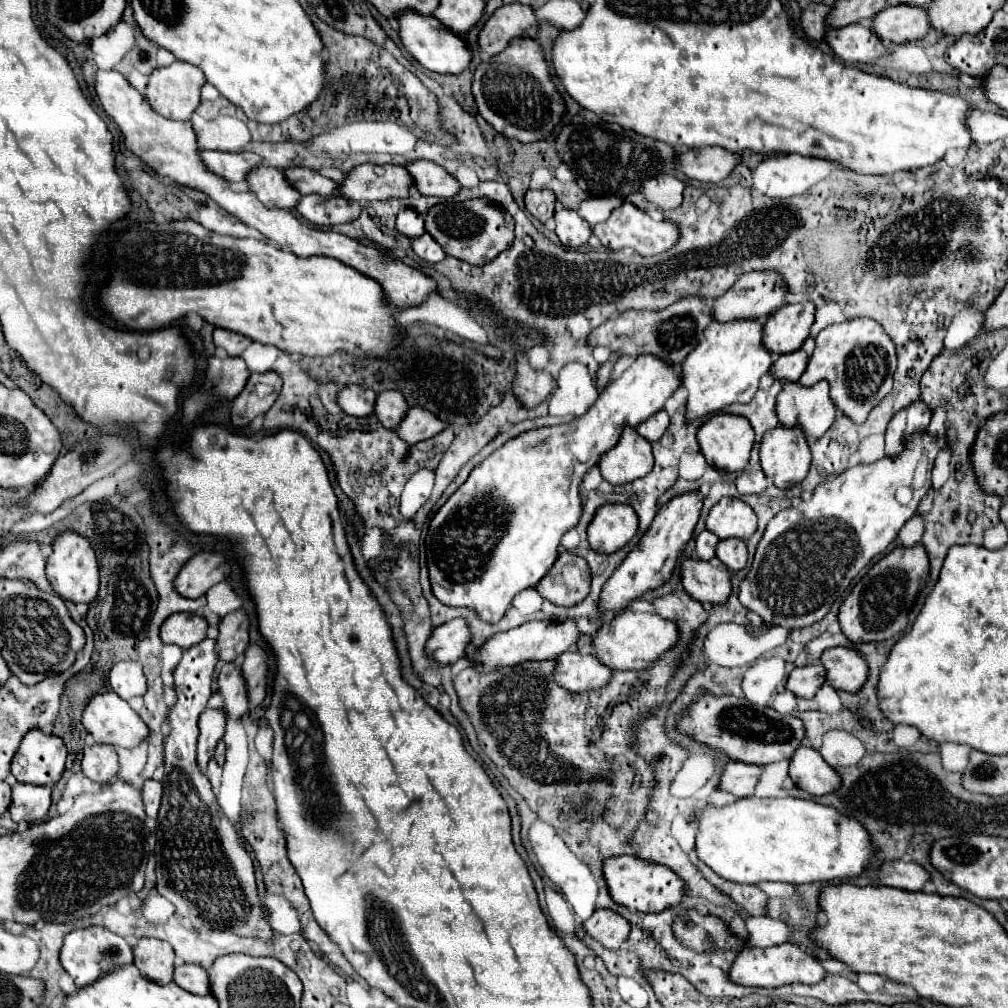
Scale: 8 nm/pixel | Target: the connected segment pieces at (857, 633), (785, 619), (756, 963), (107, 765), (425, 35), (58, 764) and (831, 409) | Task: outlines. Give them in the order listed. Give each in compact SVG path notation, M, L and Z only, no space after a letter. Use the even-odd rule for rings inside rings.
M919 544L911 548L895 548L883 556L871 570L855 584L851 594L839 608L841 632L849 642L881 642L897 636L907 626L907 614L929 574L929 558Z
M927 434L909 436L909 446L897 458L883 458L875 464L861 464L845 470L835 480L823 482L815 488L813 498L801 502L785 512L779 512L765 528L757 552L747 574L749 592L743 592L743 584L739 586L739 602L759 614L765 626L783 626L787 630L797 630L805 626L813 626L823 620L829 612L831 604L845 592L851 580L869 566L869 562L885 552L885 548L895 540L897 532L903 524L915 514L917 504L931 488L931 468L939 450L945 448L945 438L929 440ZM927 468L927 480L923 484L915 482L915 470Z
M781 944L773 948L743 948L731 970L729 970L729 980L733 984L741 986L753 986L753 988L779 988L785 984L815 984L825 976L825 970L817 964L817 960L811 956L809 950L793 946L793 944Z
M95 744L83 750L83 772L93 782L111 782L119 772L117 752L113 746Z
M407 8L407 12L397 12L395 16L399 24L399 38L405 46L405 50L427 70L439 72L439 74L461 74L471 60L471 52L467 44L453 34L449 28L445 28L437 18L433 16L421 16L419 12L415 14L413 10Z
M29 730L11 762L11 774L17 782L55 784L65 770L67 748L63 740L51 732Z
M825 380L813 386L785 382L777 396L777 416L781 424L799 424L807 438L823 436L835 420L835 404L829 398Z

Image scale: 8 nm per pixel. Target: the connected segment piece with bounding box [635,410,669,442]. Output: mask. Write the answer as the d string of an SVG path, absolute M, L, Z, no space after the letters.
M661 410L661 412L649 416L649 420L645 420L645 424L639 424L635 430L643 438L647 438L649 442L655 442L655 440L659 440L665 434L667 426L669 426L669 414L665 410Z

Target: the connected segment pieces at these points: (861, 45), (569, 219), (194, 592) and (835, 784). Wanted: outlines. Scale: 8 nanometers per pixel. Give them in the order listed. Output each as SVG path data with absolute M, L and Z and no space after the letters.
M863 24L831 28L825 34L825 42L847 64L857 64L857 62L867 64L873 58L887 54L885 44Z
M557 208L555 210L555 222L557 222L555 234L559 236L563 246L579 248L579 246L587 244L587 240L591 236L591 226L575 210Z
M199 552L177 574L175 590L187 598L203 596L211 586L223 582L231 572L223 552Z
M801 746L793 754L789 762L789 776L797 788L815 796L823 796L839 788L839 774L821 758L815 748L809 746Z

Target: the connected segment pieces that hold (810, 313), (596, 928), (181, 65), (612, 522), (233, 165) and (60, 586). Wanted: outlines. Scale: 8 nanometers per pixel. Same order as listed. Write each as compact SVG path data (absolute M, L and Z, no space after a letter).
M813 302L787 304L787 306L779 308L773 316L769 316L765 320L765 346L775 354L785 354L785 352L799 350L811 334L809 324L813 324L813 320L815 320L815 304Z
M595 910L583 928L593 940L601 942L609 950L619 950L619 946L629 938L631 930L631 926L611 910Z
M175 60L171 66L155 68L151 72L149 82L147 82L147 88L145 88L145 96L147 96L149 106L157 114L161 114L165 118L171 118L171 120L189 120L191 114L195 112L195 108L201 102L199 88L201 88L203 82L205 82L205 76L203 76L203 72L197 66Z
M605 504L601 506L589 528L587 540L593 550L601 554L611 554L623 548L637 532L637 514L627 504Z
M201 150L199 152L203 164L207 168L225 178L227 182L243 182L253 166L263 162L253 152L217 152L217 150Z
M75 532L59 534L53 544L53 554L47 558L47 578L61 598L75 604L91 604L99 592L99 566L93 546Z

